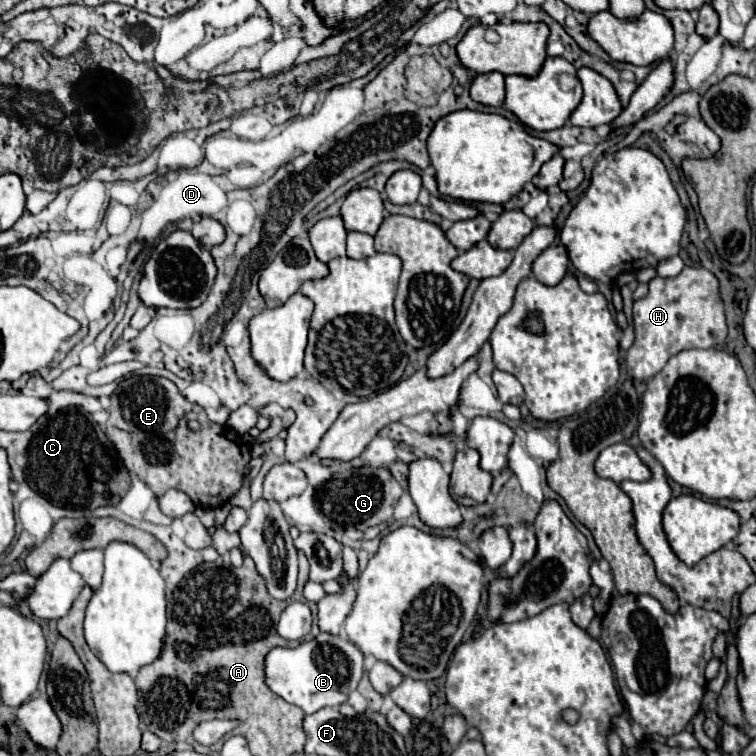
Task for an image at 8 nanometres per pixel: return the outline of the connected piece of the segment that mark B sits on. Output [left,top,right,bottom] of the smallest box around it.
[264,632,364,714]

